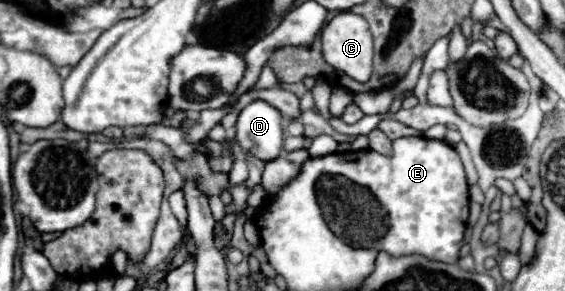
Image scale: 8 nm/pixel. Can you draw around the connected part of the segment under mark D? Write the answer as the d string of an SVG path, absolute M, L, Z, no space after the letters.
M267 101L249 103L237 119L237 135L231 147L247 149L259 161L271 161L283 149L283 117Z

